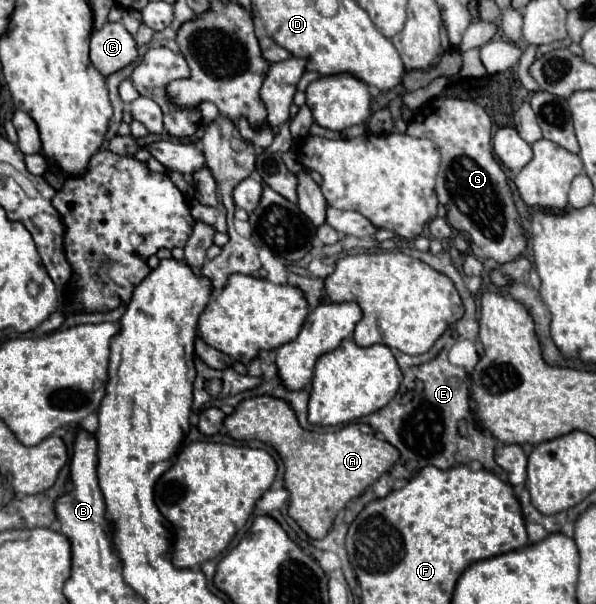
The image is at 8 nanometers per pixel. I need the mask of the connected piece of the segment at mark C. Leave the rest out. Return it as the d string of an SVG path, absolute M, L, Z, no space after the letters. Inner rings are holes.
M108 22L90 38L90 60L104 76L128 66L136 56L136 40L122 22Z

